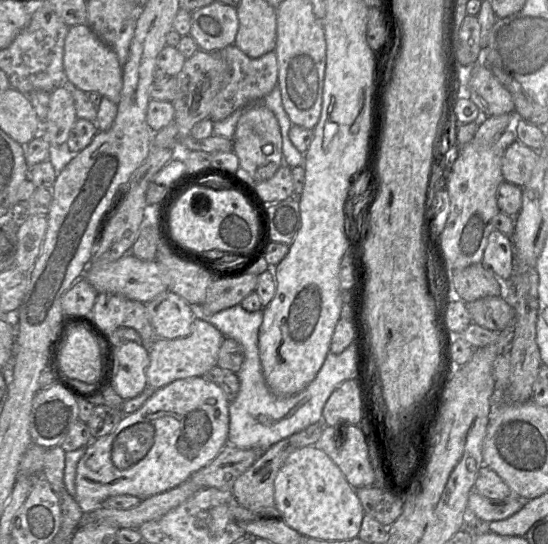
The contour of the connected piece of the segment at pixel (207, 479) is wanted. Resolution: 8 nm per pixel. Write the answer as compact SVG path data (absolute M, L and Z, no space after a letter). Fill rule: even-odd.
M227 444L213 461L193 473L188 481L199 489L211 487L231 491L236 479L253 465L263 451L266 450L240 449Z

